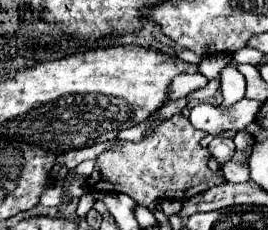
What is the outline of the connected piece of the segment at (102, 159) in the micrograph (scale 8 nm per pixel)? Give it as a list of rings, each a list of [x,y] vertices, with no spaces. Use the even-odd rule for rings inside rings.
[[[176,114],[160,122],[140,142],[120,142],[98,156],[98,164],[88,180],[88,190],[124,192],[140,206],[149,206],[160,199],[187,200],[198,196],[214,184],[224,182],[222,170],[210,170],[210,154],[200,146],[206,132],[196,130],[188,118]]]

